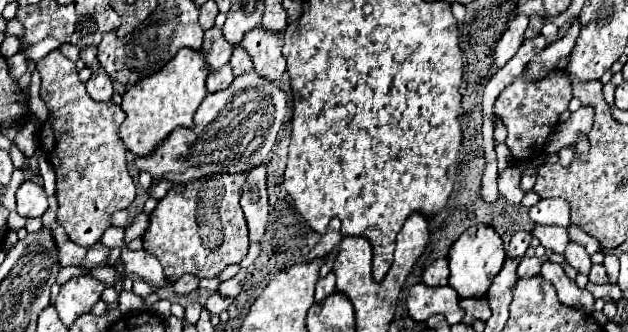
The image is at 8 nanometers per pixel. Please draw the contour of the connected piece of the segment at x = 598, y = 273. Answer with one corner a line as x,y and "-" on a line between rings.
593,264
591,272
589,272
589,282
593,284
605,284
607,282
607,272
601,264

